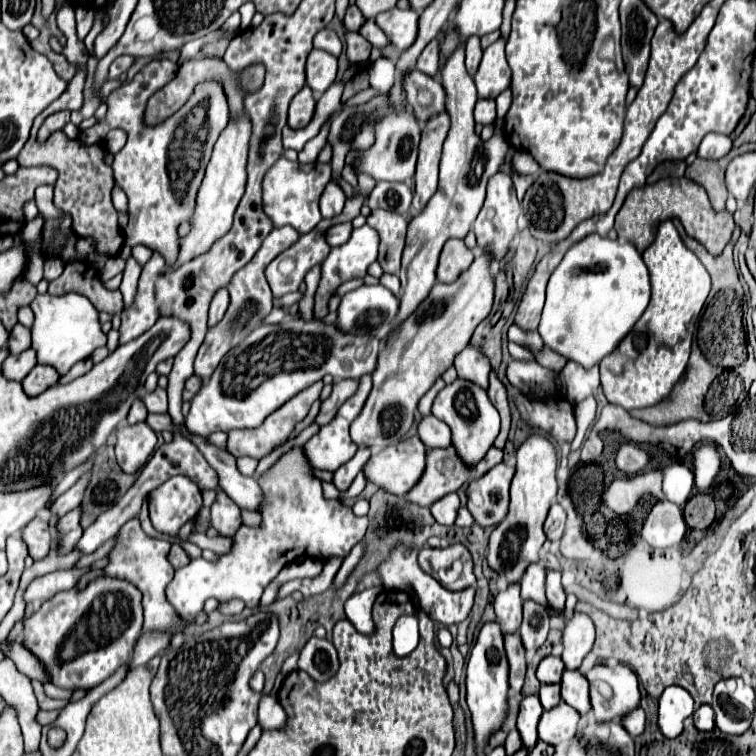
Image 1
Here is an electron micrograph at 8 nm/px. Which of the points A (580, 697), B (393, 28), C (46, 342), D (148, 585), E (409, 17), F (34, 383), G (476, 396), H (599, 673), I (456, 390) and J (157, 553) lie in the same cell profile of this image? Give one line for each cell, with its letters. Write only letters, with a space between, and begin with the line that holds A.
A
B E
C
D J
F
G I
H

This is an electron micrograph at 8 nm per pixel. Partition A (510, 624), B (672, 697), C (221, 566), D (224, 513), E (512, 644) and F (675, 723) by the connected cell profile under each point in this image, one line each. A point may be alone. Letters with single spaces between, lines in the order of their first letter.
A
B F
C
D
E

